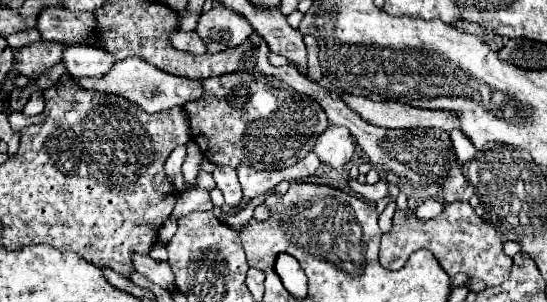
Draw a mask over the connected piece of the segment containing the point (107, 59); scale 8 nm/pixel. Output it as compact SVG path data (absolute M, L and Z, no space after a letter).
M68 45L66 53L62 53L62 63L74 77L102 77L114 61L108 51L90 45Z

